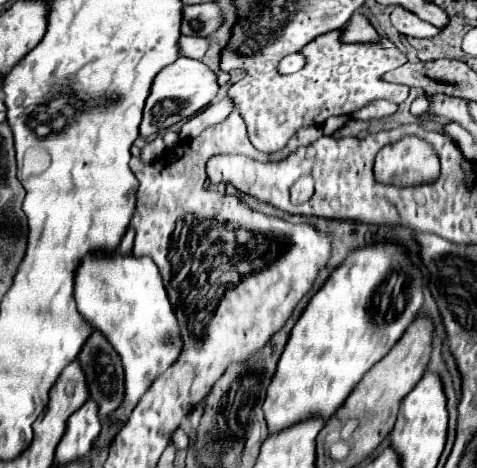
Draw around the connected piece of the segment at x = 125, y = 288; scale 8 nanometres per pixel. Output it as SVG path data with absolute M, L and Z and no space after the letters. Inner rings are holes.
M119 249L117 253L105 253L105 257L85 257L85 261L81 261L77 267L75 301L79 313L99 329L119 353L125 371L123 405L109 415L95 441L95 449L105 449L121 427L121 415L135 407L149 385L177 359L183 345L179 323L173 305L169 305L155 261L151 257L123 255Z

